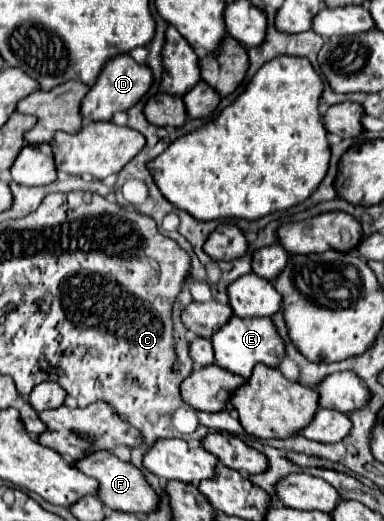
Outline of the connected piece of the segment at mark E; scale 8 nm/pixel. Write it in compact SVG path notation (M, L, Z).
M231 317L225 325L221 325L213 337L213 351L215 351L215 363L231 373L237 373L241 377L249 377L253 367L257 363L277 367L279 361L285 357L283 341L269 317Z

